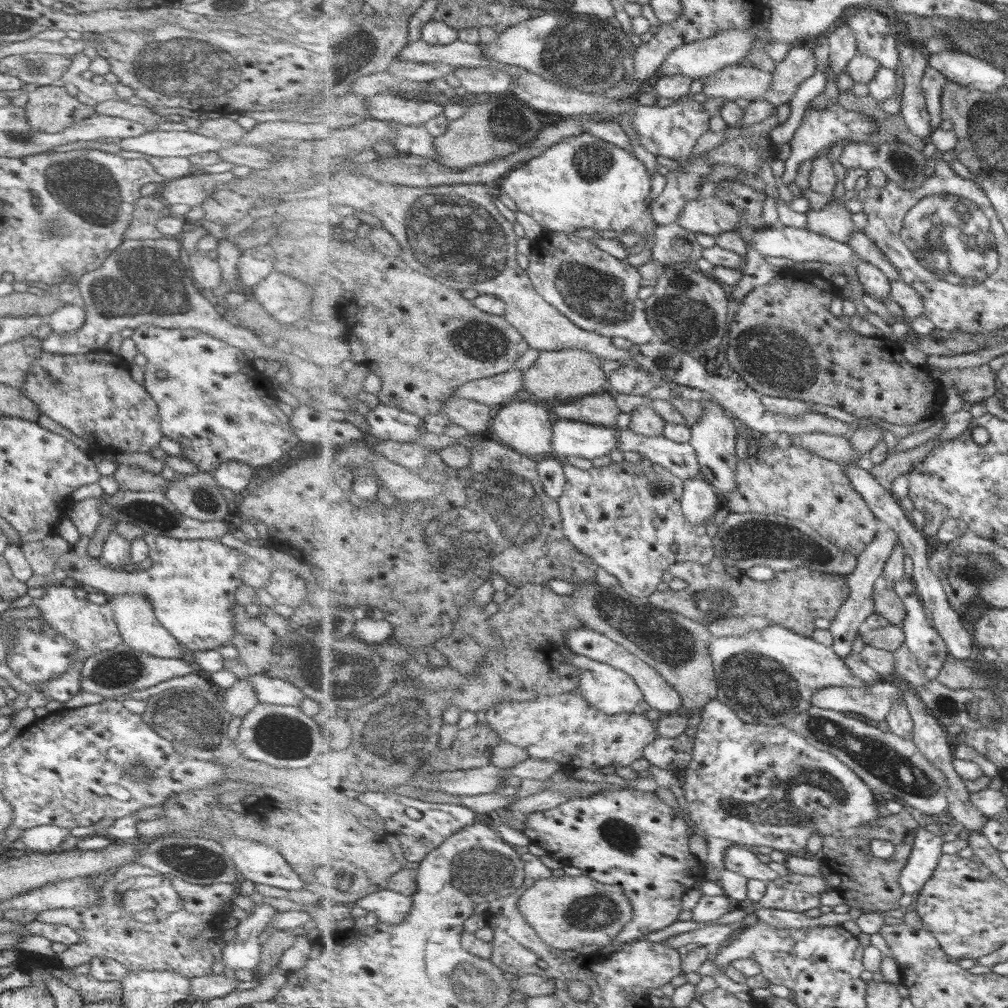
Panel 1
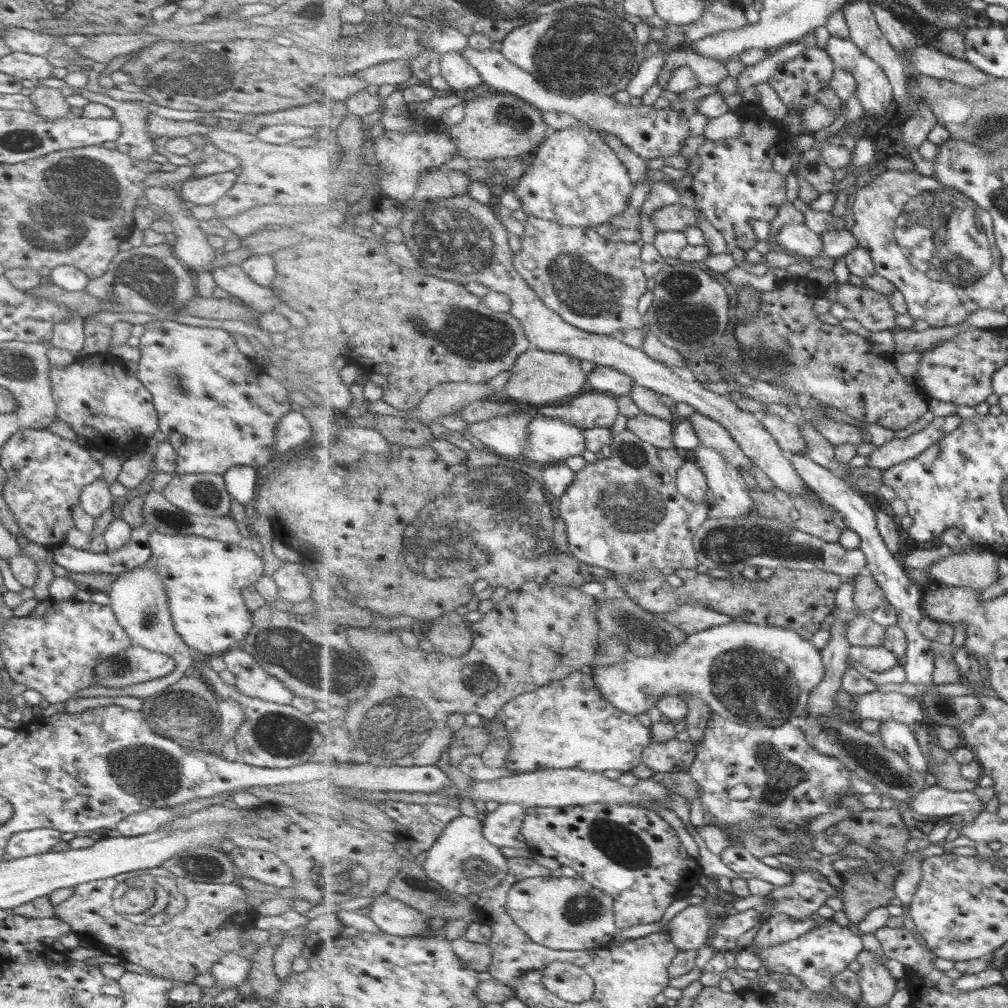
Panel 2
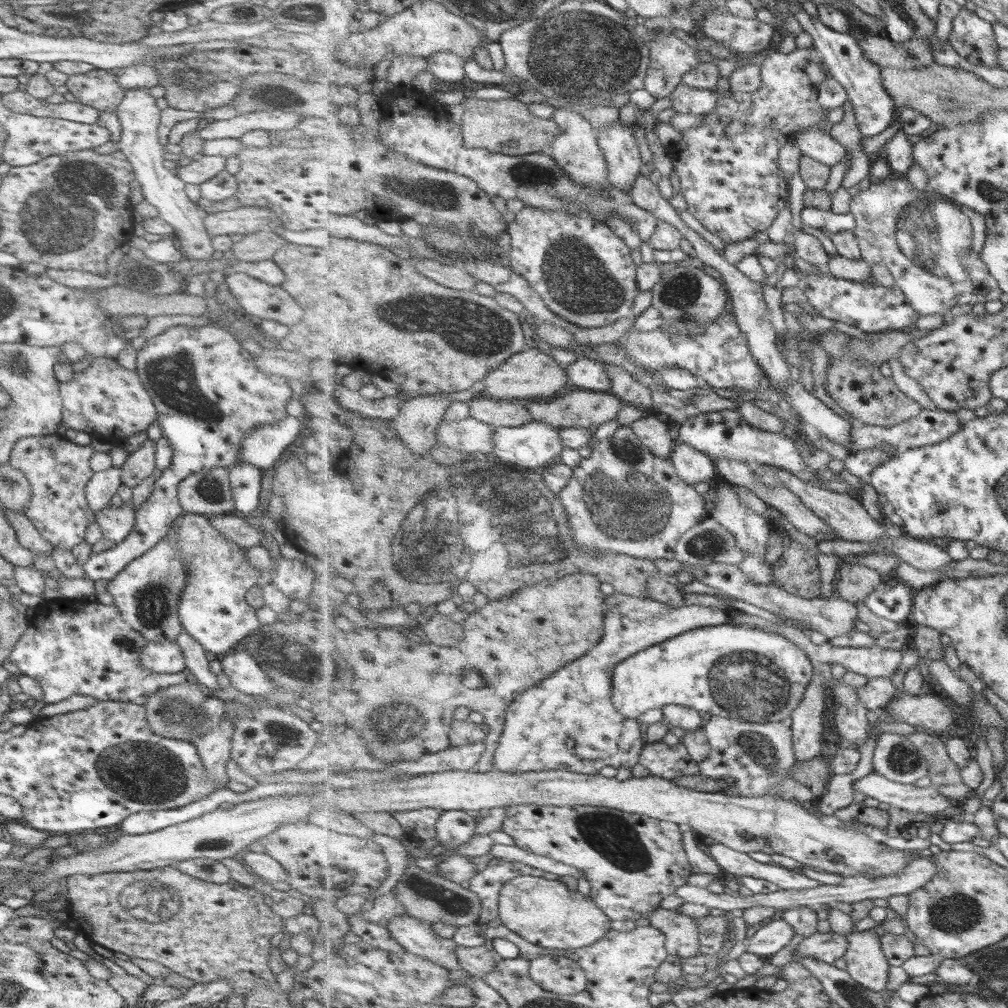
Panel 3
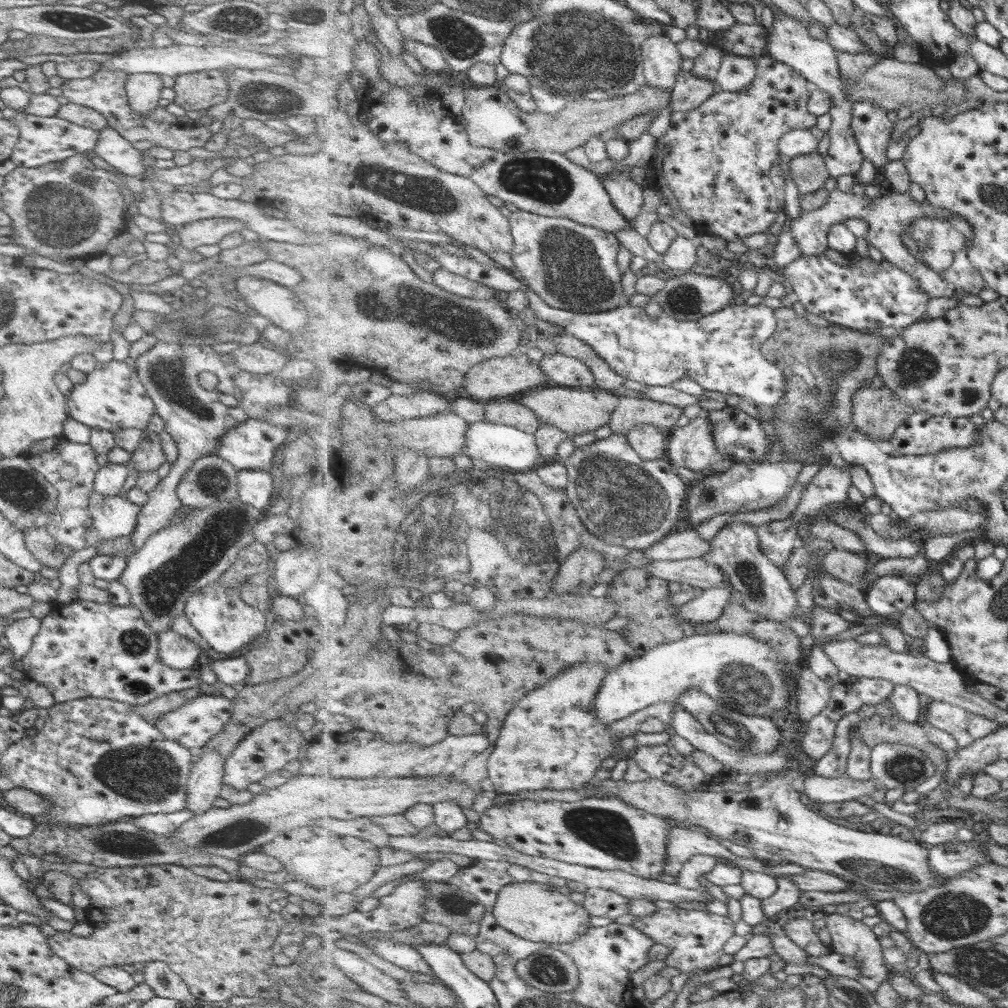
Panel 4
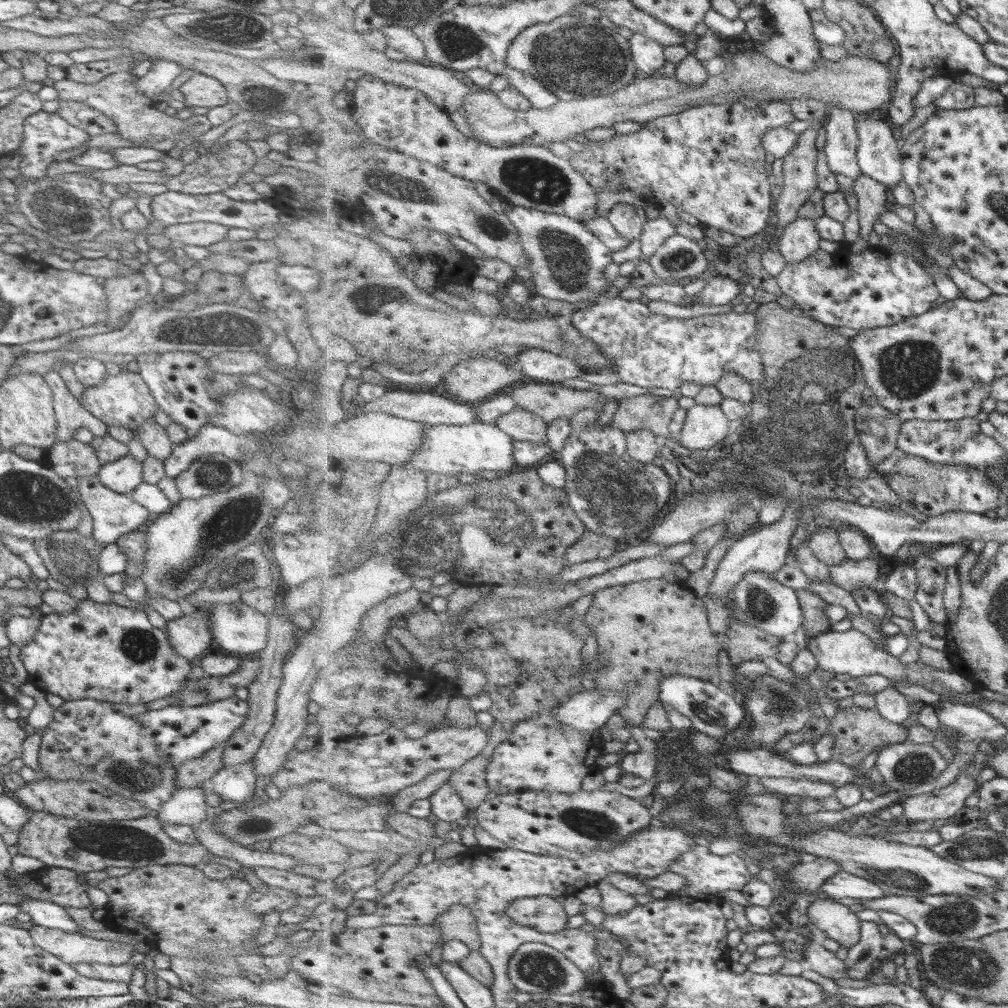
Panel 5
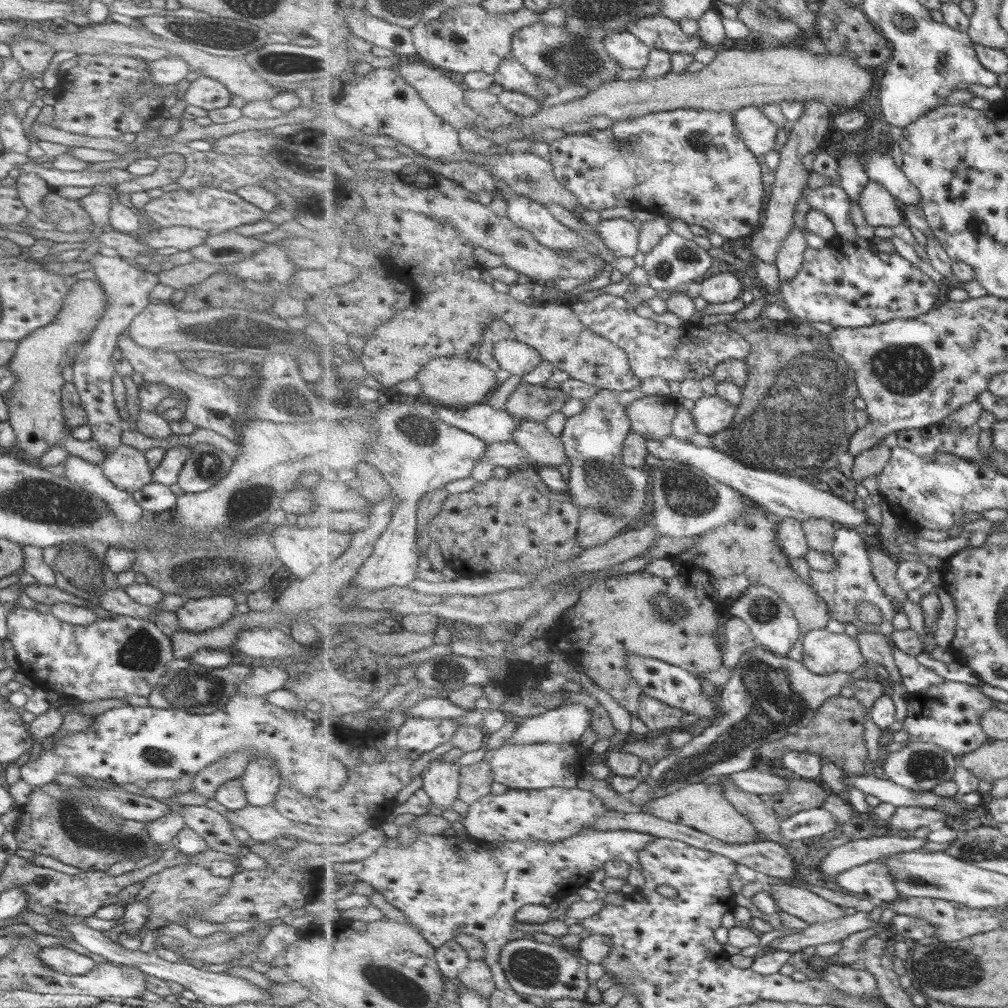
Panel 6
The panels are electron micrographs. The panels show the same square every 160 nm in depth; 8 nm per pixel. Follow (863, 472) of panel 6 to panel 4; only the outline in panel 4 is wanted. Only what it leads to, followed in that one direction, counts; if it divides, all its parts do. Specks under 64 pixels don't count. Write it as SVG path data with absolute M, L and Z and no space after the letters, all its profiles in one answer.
M870 384L861 387L855 394L853 404L853 424L877 442L891 440L897 429L915 412L908 402L901 400L886 384L880 388L873 388Z

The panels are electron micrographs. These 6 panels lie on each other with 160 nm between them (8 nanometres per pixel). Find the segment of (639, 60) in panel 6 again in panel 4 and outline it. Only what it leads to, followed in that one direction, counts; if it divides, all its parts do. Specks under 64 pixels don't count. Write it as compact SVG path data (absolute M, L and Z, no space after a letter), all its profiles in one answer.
M654 30L651 36L642 42L641 50L645 56L646 83L663 91L672 91L682 72L684 59L677 50L677 44Z

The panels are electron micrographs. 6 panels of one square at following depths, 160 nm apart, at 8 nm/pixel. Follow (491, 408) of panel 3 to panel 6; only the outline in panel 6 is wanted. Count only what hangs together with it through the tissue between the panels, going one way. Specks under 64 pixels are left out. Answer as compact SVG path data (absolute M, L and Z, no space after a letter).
M536 420L520 421L514 430L514 441L529 453L535 465L559 466L568 462L564 442Z

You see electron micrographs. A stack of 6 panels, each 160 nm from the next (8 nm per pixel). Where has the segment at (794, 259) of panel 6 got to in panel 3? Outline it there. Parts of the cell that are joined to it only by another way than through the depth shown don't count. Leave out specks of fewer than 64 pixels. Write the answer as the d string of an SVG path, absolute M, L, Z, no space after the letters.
M896 175L872 181L868 189L859 190L851 198L849 212L857 221L854 233L860 243L862 258L873 266L884 265L893 276L894 283L921 316L958 312L977 302L999 300L1004 293L987 264L979 258L988 233L985 215L967 212L962 205L953 204L937 192L921 192L907 176Z

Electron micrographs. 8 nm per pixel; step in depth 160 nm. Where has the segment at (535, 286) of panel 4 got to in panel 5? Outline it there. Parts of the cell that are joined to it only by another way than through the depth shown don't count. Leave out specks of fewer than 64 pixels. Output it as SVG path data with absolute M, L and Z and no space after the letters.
M511 206L507 211L508 217L516 225L520 233L524 251L530 256L530 272L532 281L529 281L533 293L544 299L564 300L575 304L594 300L596 296L607 290L609 281L605 280L604 270L613 262L613 250L608 247L585 223L555 212L543 212L537 208Z

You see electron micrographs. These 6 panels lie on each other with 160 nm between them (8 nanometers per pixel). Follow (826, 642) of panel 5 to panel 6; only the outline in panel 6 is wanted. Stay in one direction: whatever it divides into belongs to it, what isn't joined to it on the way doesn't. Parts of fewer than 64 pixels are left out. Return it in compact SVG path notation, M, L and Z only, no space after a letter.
M815 629L800 640L803 644L802 663L817 674L855 672L872 662L863 656L857 636L833 634L829 630Z

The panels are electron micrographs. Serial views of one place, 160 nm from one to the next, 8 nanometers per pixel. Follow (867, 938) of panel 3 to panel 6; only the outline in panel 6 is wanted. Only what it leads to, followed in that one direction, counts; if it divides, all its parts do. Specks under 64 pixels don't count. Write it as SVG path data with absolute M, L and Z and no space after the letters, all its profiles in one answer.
M780 882L771 885L768 891L781 910L808 924L825 924L846 915L844 907L819 896L807 886L799 887Z

